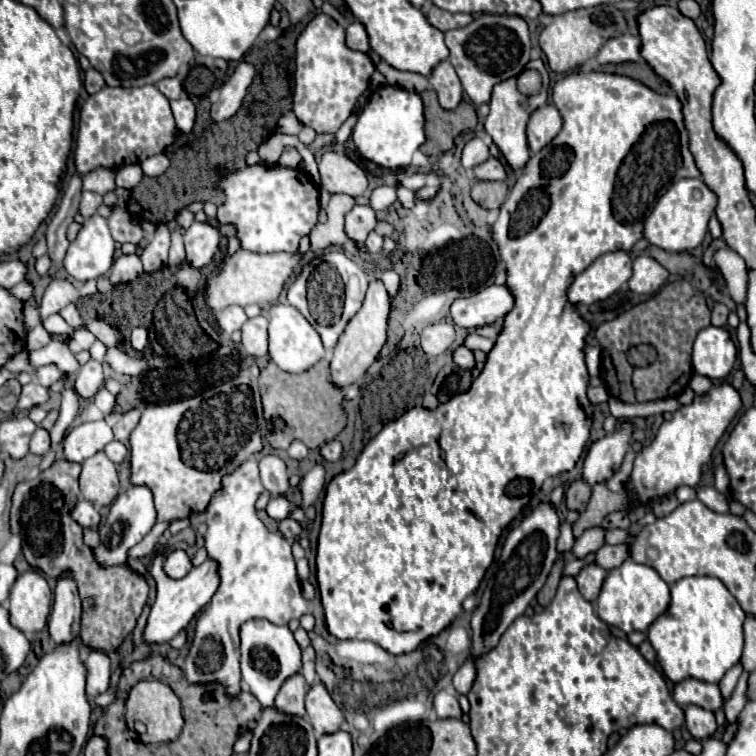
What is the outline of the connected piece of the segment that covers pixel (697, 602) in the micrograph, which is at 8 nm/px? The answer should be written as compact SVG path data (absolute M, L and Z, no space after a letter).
M688 576L680 578L670 586L670 606L668 610L648 628L648 640L652 648L656 650L658 664L662 672L672 682L682 682L684 678L698 678L704 682L718 684L728 668L732 668L740 656L744 646L742 636L742 622L746 618L746 612L740 608L738 600L730 594L730 590L718 580L710 576Z

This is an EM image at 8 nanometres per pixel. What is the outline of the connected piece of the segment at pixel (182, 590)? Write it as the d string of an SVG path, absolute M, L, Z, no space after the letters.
M157 555L149 567L149 573L152 574L152 578L156 580L156 586L158 586L158 596L156 596L156 602L152 604L150 616L144 626L144 642L146 644L170 642L180 630L184 630L188 626L188 622L196 616L196 612L200 612L210 602L210 598L214 596L214 592L218 588L218 566L212 560L206 560L204 564L192 568L180 580L174 580L164 572L163 562L164 556Z

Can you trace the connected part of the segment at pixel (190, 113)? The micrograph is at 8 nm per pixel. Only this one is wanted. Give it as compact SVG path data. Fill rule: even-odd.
M180 98L180 100L170 100L170 108L174 114L174 120L182 132L190 132L194 126L194 116L196 108L190 98Z

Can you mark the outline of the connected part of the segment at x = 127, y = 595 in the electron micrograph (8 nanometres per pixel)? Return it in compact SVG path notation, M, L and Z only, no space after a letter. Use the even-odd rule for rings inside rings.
M60 458L54 460L54 464L48 470L42 470L38 476L20 484L16 488L16 498L12 498L10 530L12 534L22 536L22 552L32 568L38 568L46 578L58 580L62 576L72 576L76 580L82 598L82 634L80 634L82 644L102 652L114 652L124 642L124 638L132 634L132 630L136 628L136 622L148 600L148 584L144 576L134 572L128 564L112 568L100 568L100 564L96 564L92 548L84 544L84 528L72 520L72 508L76 506L80 496L78 476L80 476L80 464L72 464L70 460Z

